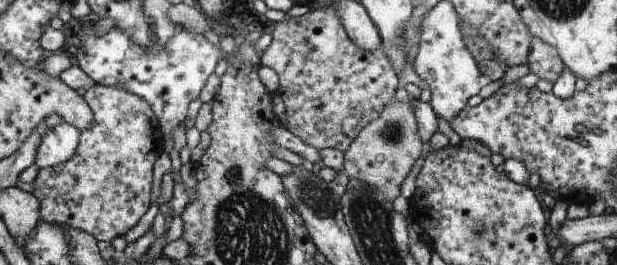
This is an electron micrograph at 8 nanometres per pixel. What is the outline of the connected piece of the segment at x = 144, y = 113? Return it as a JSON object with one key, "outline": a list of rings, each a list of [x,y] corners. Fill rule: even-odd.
{"outline":[[[92,83],[87,88],[84,98],[87,100],[89,107],[95,112],[95,121],[87,130],[80,132],[79,147],[72,158],[69,158],[67,162],[60,163],[59,166],[41,168],[39,170],[37,177],[32,182],[32,194],[39,200],[40,217],[43,222],[59,225],[61,227],[77,228],[94,235],[97,241],[111,242],[112,239],[120,238],[129,231],[129,229],[111,229],[111,225],[113,225],[113,227],[133,227],[133,225],[137,225],[137,223],[139,223],[139,219],[141,219],[141,217],[145,215],[145,211],[149,209],[149,203],[151,203],[151,177],[153,177],[153,163],[157,161],[157,157],[159,157],[159,153],[161,153],[161,149],[163,149],[163,137],[161,137],[159,123],[157,123],[159,117],[155,117],[155,115],[153,115],[154,111],[152,110],[152,107],[138,95],[125,91],[120,87],[107,87],[101,84]],[[113,211],[121,211],[117,219],[123,219],[123,225],[115,225],[115,223],[113,223]]]}

